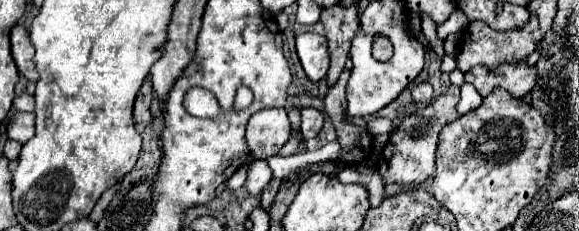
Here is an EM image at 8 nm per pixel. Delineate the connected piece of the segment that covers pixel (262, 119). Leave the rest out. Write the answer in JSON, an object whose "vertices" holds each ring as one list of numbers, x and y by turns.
{"vertices":[[266,108,256,112,246,128,248,148,258,160,276,156,288,142,292,132,288,112,284,108]]}

